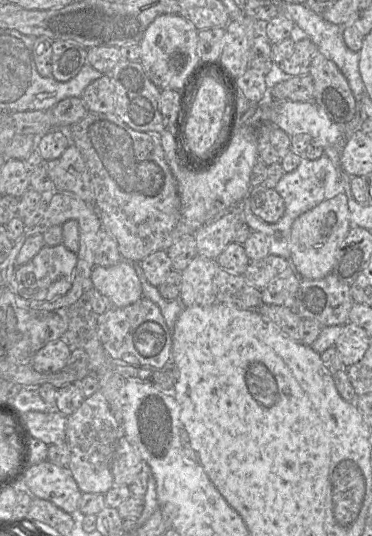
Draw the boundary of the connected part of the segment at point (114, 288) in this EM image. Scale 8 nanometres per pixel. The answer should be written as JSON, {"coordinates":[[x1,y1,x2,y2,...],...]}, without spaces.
{"coordinates":[[121,260,108,267,95,266,91,282,109,299,113,307,127,307,144,297,137,263,128,260]]}

